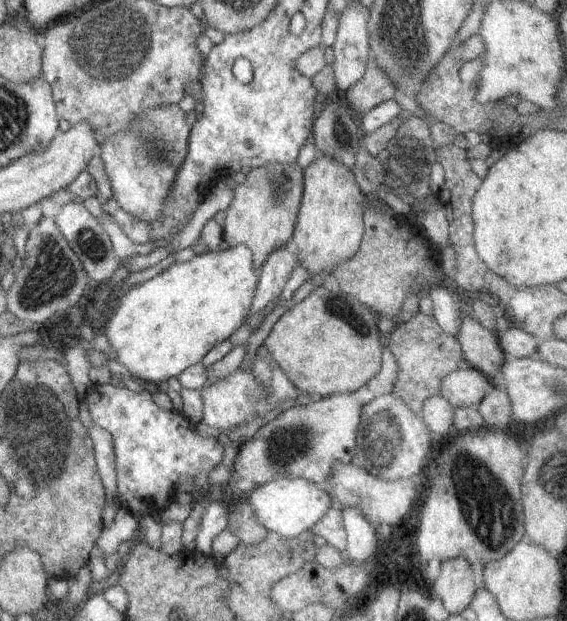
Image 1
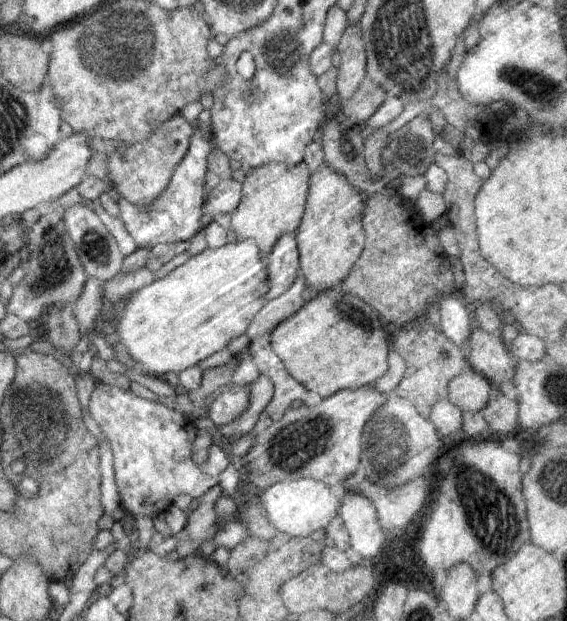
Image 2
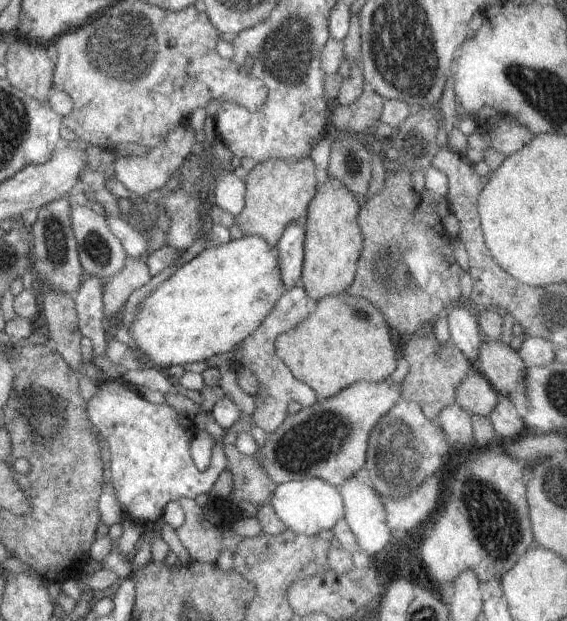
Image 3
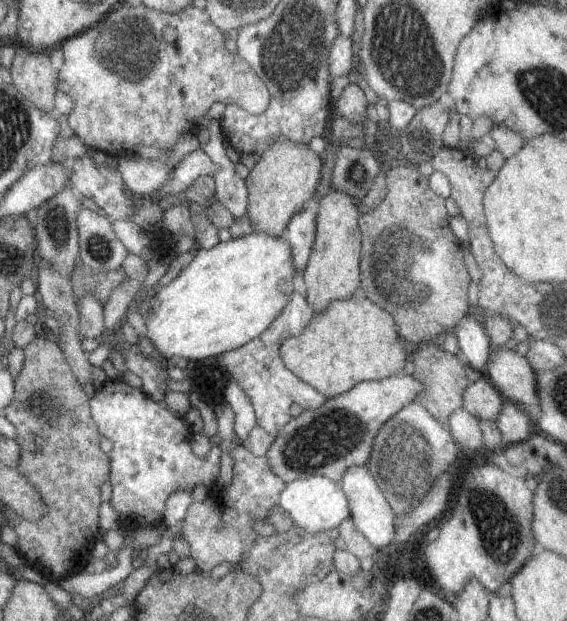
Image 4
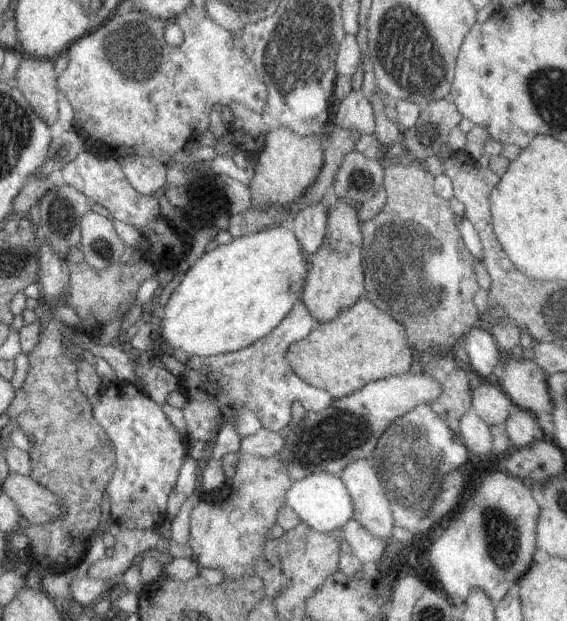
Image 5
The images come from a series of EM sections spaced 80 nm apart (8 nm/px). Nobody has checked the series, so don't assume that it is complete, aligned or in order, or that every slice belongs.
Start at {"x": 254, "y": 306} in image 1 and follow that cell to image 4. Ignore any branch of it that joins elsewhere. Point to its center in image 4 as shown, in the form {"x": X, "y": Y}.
{"x": 301, "y": 233}

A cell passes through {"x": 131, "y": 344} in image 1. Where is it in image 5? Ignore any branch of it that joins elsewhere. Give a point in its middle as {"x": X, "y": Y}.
{"x": 235, "y": 295}

